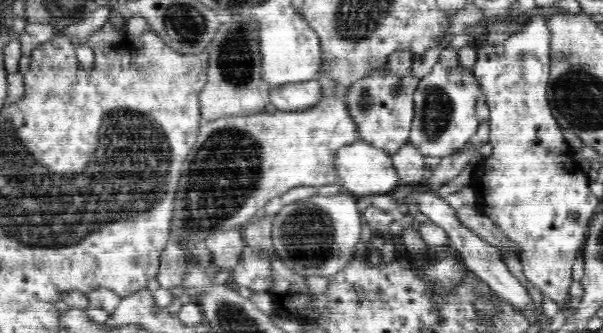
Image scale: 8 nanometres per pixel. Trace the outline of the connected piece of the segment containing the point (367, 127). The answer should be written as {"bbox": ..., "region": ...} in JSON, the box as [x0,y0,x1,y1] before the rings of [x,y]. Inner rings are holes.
{"bbox":[345,65,419,157],"region":[[[383,65],[345,89],[346,106],[355,127],[358,128],[361,140],[386,152],[390,157],[401,151],[401,148],[409,143],[415,116],[413,94],[418,85],[419,81],[415,76],[410,74],[398,77],[396,73],[389,72],[389,69]],[[396,86],[398,86],[398,92],[394,91]]]}

